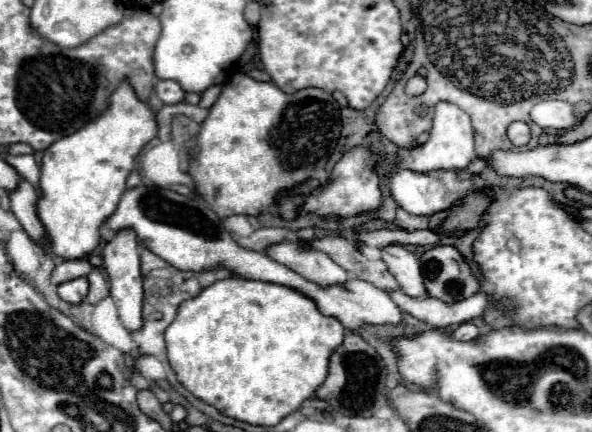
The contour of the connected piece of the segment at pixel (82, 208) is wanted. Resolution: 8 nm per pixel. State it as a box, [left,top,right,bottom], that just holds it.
[38,79,156,259]

